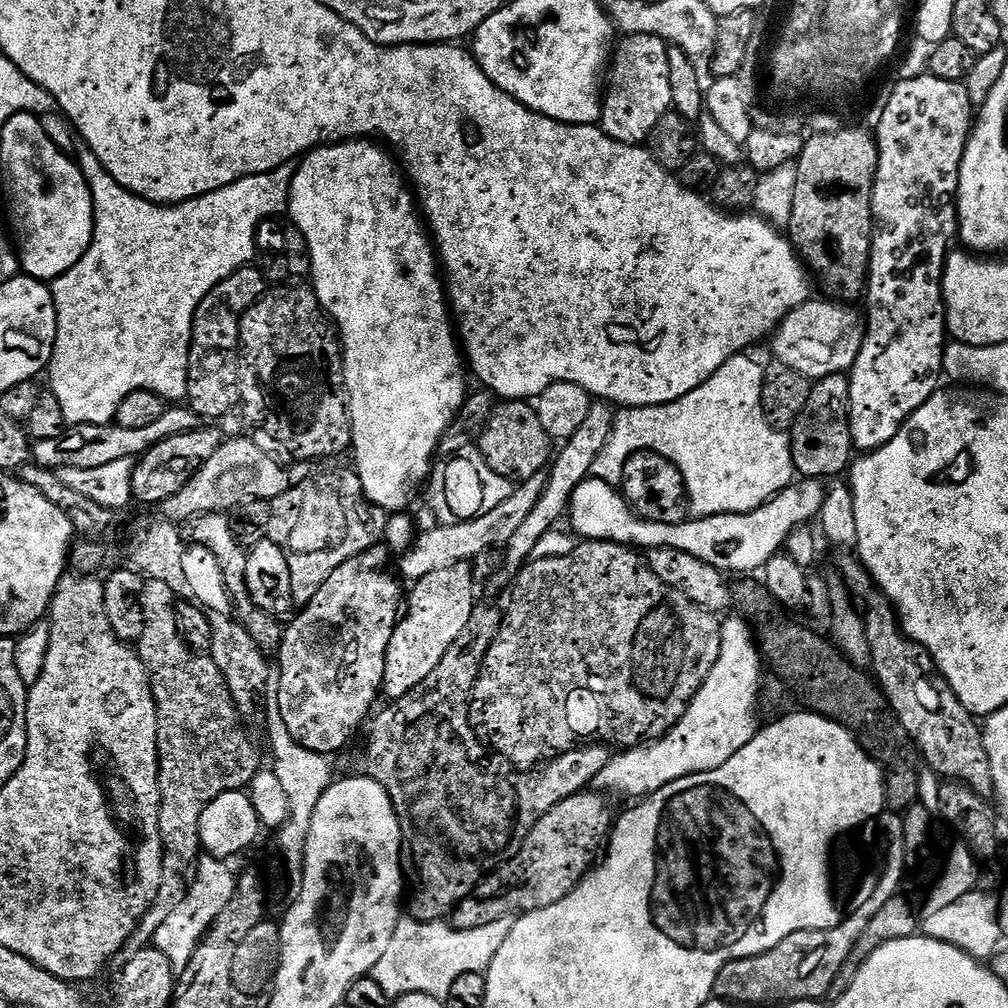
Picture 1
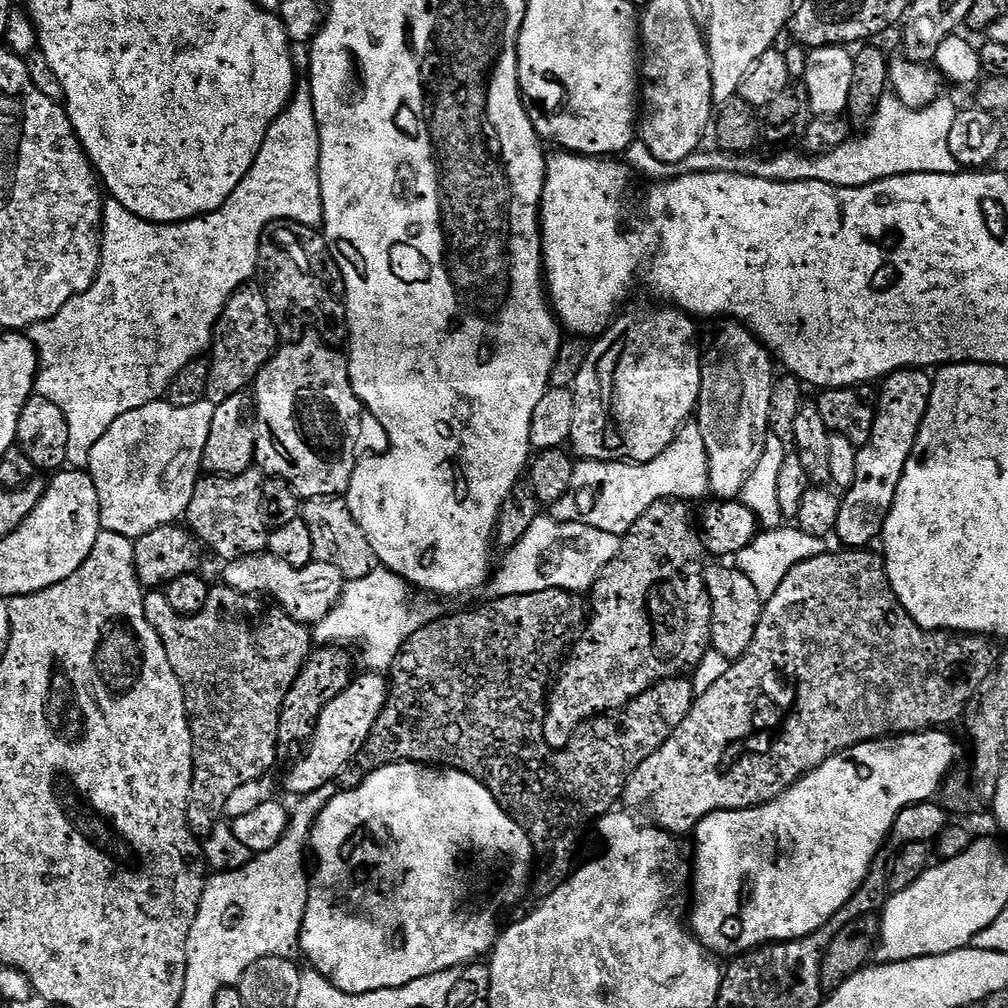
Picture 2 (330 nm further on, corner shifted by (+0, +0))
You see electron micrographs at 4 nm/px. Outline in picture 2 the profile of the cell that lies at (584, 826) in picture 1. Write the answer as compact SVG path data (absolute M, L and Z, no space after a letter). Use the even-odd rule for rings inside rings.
M839 550L831 556L815 556L809 560L798 562L786 578L782 578L782 586L774 590L769 600L764 601L764 612L760 615L758 630L754 634L754 642L739 660L729 663L726 674L710 686L710 690L699 693L692 701L690 714L674 730L670 739L662 745L646 762L642 762L628 776L624 784L623 803L644 804L652 807L656 815L655 823L665 832L681 834L691 833L702 818L711 812L729 812L743 808L757 808L760 804L770 802L775 796L780 796L795 780L813 772L826 758L835 756L837 752L845 752L855 744L865 744L871 740L883 740L894 736L902 736L913 732L940 730L963 717L970 698L974 698L974 690L986 679L986 674L994 670L998 655L998 644L995 639L986 636L973 636L958 632L928 632L906 614L902 602L894 594L884 569L883 555L872 553L872 550Z

